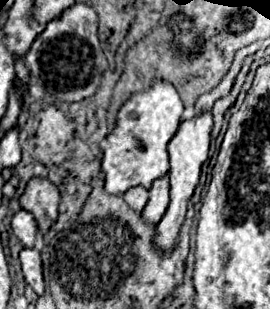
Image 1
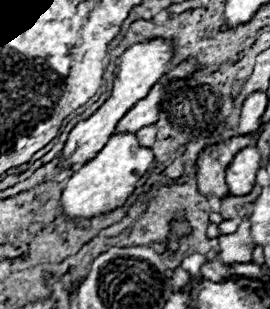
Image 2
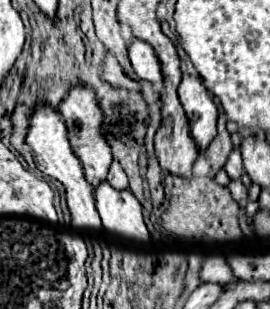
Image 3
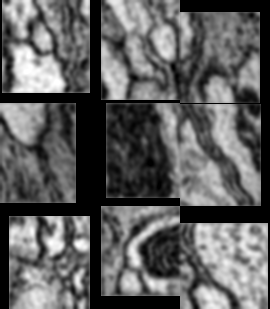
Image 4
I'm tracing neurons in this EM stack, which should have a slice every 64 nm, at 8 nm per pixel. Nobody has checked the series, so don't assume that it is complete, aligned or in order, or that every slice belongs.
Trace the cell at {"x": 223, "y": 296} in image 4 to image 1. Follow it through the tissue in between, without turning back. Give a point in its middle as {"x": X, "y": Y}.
{"x": 23, "y": 226}

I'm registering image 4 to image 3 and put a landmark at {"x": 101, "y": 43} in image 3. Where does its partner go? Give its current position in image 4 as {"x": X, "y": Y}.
{"x": 134, "y": 28}

